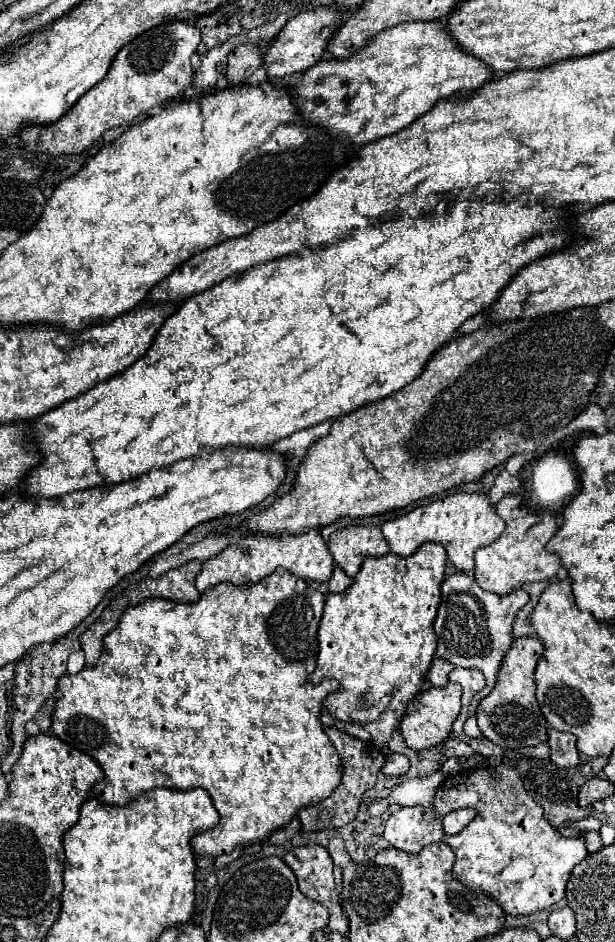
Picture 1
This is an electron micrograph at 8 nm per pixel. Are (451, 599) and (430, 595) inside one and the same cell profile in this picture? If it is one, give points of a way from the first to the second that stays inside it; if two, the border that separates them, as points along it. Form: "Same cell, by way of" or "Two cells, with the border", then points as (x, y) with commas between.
Two cells, with the border (435, 656), (437, 638), (436, 635), (433, 635), (432, 624), (434, 618), (436, 618), (437, 609), (441, 600), (440, 588), (445, 576)

